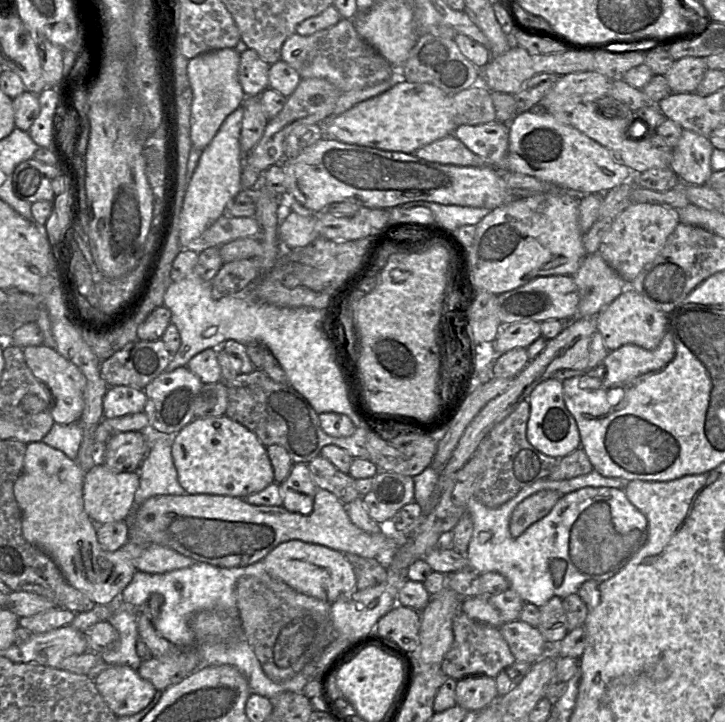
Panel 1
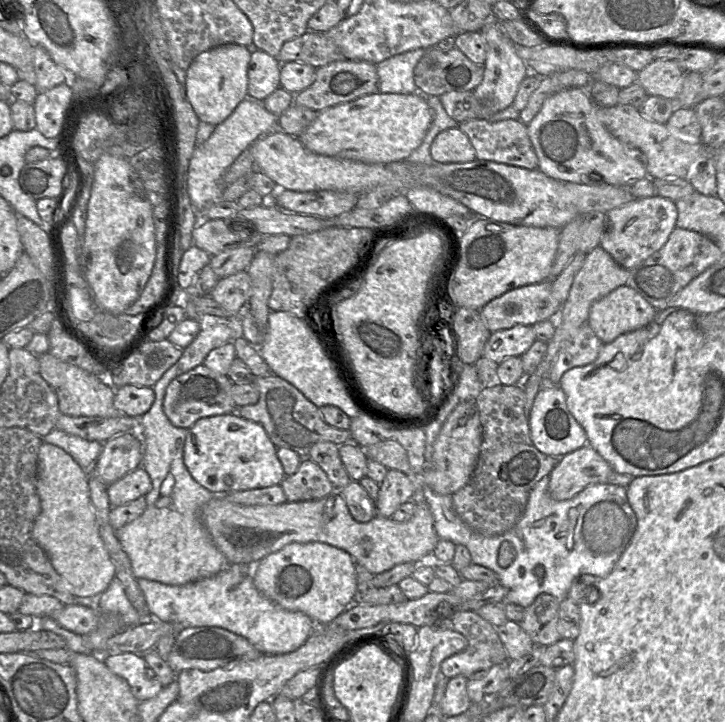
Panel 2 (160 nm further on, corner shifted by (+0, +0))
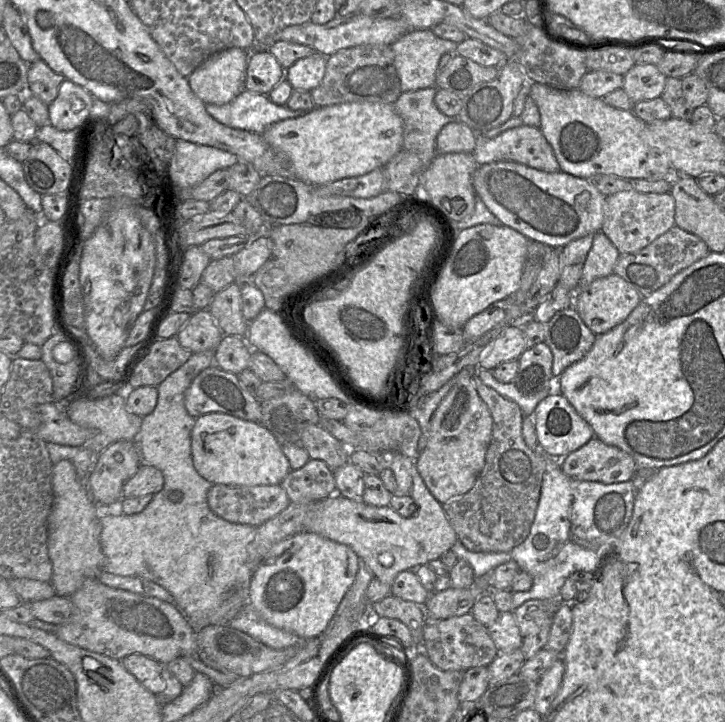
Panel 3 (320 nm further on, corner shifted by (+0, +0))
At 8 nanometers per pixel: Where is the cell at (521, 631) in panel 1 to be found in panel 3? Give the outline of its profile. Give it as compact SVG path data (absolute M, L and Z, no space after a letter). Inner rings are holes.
M513 612L500 613L488 628L489 634L500 653L510 653L522 646L523 636Z

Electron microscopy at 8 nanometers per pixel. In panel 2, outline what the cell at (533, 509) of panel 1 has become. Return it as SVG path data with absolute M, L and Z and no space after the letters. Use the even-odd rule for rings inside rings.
M585 445L559 458L549 475L549 494L557 501L568 500L589 485L607 483L612 473L609 463Z

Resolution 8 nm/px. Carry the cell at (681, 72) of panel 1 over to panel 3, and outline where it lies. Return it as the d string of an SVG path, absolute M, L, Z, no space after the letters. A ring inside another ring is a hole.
M635 64L623 77L622 89L635 103L661 97L667 78L653 64Z

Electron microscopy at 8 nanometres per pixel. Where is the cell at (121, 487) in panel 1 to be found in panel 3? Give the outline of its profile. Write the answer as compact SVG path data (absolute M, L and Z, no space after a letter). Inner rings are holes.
M141 463L137 472L129 478L122 491L124 498L135 498L147 494L158 493L164 485L164 476L156 467L147 463Z

